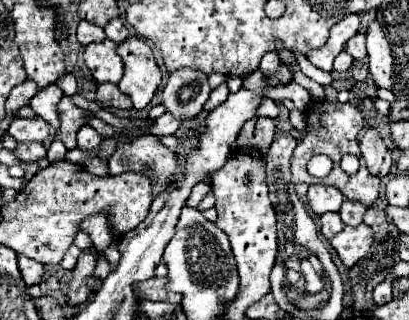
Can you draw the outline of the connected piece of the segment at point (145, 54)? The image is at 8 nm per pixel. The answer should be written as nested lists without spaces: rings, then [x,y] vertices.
[[[129,37],[117,47],[117,53],[125,65],[119,89],[133,99],[135,109],[145,109],[161,85],[161,69],[155,63],[153,51],[143,39]]]

